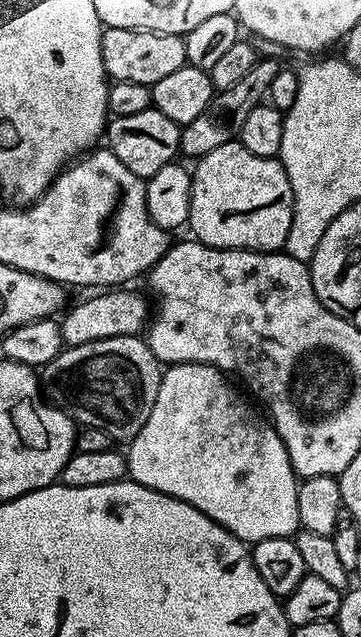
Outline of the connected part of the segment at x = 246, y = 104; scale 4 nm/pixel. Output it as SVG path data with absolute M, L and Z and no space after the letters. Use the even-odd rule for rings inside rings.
M257 58L254 69L250 69L250 73L245 73L235 85L230 85L230 89L216 91L210 105L206 105L206 109L202 109L202 113L198 113L194 121L181 126L180 155L184 157L189 155L189 160L195 161L201 159L206 153L218 149L218 145L233 142L246 122L246 116L267 100L270 84L273 83L274 77L278 77L281 69L282 63L276 59Z

